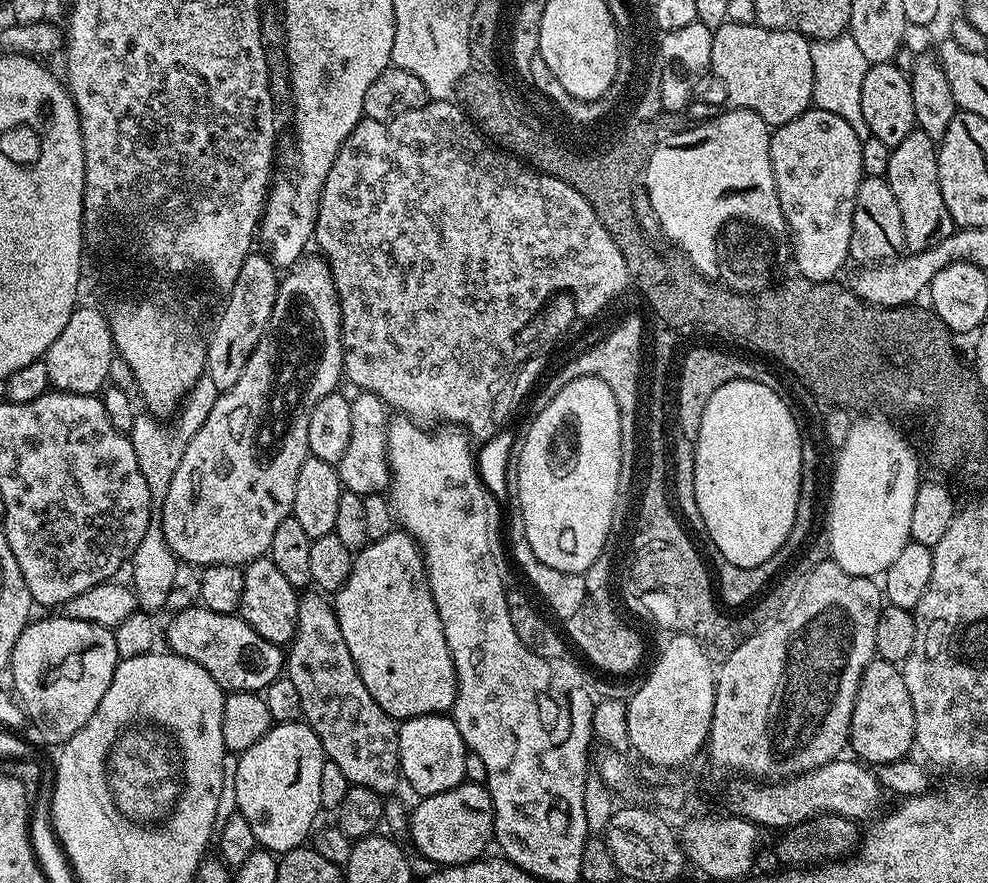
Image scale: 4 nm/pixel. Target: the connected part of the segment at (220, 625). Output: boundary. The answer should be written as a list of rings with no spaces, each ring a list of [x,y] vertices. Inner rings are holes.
[[[203,606],[195,607],[182,609],[169,622],[167,647],[190,662],[198,662],[225,693],[263,693],[285,671],[286,656],[281,645],[262,638],[239,615],[227,616]]]

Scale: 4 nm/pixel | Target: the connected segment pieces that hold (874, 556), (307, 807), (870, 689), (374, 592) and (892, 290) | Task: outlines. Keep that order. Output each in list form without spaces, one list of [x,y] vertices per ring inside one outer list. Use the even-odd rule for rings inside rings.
[[[877,418],[861,425],[854,438],[846,442],[844,457],[834,465],[832,501],[828,504],[828,531],[831,559],[842,570],[855,576],[879,577],[902,554],[910,542],[910,522],[914,514],[914,500],[922,483],[920,456],[916,448],[891,424],[891,419]]]
[[[303,722],[273,723],[254,746],[239,753],[235,811],[250,822],[250,830],[254,830],[259,847],[273,854],[283,854],[301,847],[309,839],[312,823],[322,812],[320,795],[325,759],[318,734]]]
[[[874,658],[862,674],[852,715],[850,748],[857,761],[868,766],[903,760],[913,751],[914,706],[910,702],[910,690],[906,690],[903,671],[897,665]]]
[[[394,530],[390,534],[386,534],[386,538],[373,540],[355,553],[352,561],[352,573],[346,578],[346,582],[340,587],[339,592],[335,593],[334,607],[338,626],[342,630],[342,638],[346,638],[346,647],[350,650],[350,658],[354,658],[354,666],[358,670],[362,682],[366,682],[366,690],[370,690],[370,698],[374,698],[374,702],[378,702],[378,706],[382,706],[386,715],[397,722],[403,722],[415,716],[439,716],[451,709],[456,697],[456,667],[452,661],[450,650],[446,646],[442,618],[438,618],[432,591],[428,589],[428,574],[424,571],[424,554],[407,532]]]
[[[952,233],[950,238],[936,243],[929,250],[903,255],[893,262],[863,267],[861,273],[850,282],[850,287],[856,296],[868,304],[878,304],[882,308],[907,307],[927,291],[934,275],[956,261],[961,261],[960,240],[956,240],[956,235]]]

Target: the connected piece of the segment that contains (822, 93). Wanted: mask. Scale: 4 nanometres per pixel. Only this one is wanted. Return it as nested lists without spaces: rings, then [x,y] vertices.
[[[850,34],[835,36],[829,40],[811,41],[810,62],[814,62],[814,94],[812,102],[815,107],[826,110],[829,114],[838,114],[842,122],[850,122],[854,134],[865,140],[872,135],[866,118],[862,118],[862,81],[866,79],[869,64],[862,50],[858,50]]]

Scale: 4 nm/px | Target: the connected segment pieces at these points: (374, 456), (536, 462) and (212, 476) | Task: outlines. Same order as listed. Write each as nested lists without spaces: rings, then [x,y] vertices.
[[[359,391],[350,406],[350,442],[346,454],[342,454],[338,471],[340,487],[345,492],[359,496],[374,496],[389,491],[392,475],[388,469],[388,421],[389,409],[373,392]]]
[[[587,376],[574,378],[574,382],[566,382],[566,386],[562,386],[562,390],[558,390],[558,394],[554,394],[554,398],[550,398],[543,407],[544,409],[533,418],[532,425],[528,428],[528,437],[521,448],[519,445],[518,455],[514,460],[514,491],[518,494],[517,503],[520,504],[522,522],[525,523],[526,539],[530,549],[534,550],[535,557],[546,566],[566,572],[585,573],[588,567],[599,561],[600,545],[604,543],[613,513],[612,491],[615,491],[615,479],[619,472],[614,454],[614,410],[618,407],[618,402],[614,402],[614,390],[610,390],[610,386],[602,382],[602,378]]]
[[[313,254],[301,259],[283,273],[279,281],[273,312],[270,314],[269,324],[262,334],[264,340],[258,339],[258,344],[246,362],[242,376],[230,389],[219,393],[214,408],[207,415],[206,422],[194,434],[185,446],[181,462],[178,463],[174,476],[170,479],[170,486],[166,492],[164,509],[162,509],[162,530],[165,532],[166,542],[172,548],[176,559],[185,564],[249,564],[252,560],[259,560],[267,553],[270,541],[274,538],[274,530],[278,530],[278,522],[282,518],[291,516],[294,506],[294,485],[298,483],[298,470],[302,470],[302,462],[308,457],[308,435],[310,434],[310,414],[314,406],[331,392],[337,391],[342,380],[344,370],[344,347],[342,346],[342,307],[341,293],[334,286],[328,263],[319,255]]]

